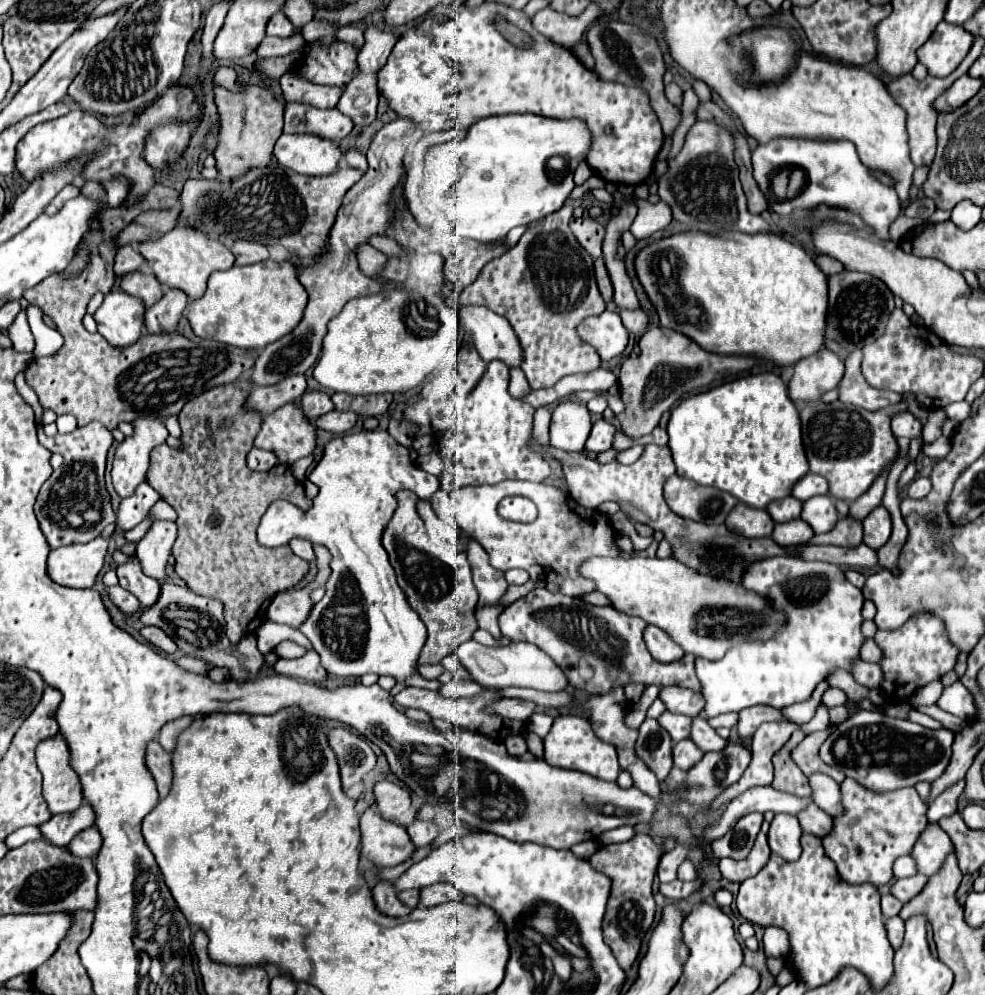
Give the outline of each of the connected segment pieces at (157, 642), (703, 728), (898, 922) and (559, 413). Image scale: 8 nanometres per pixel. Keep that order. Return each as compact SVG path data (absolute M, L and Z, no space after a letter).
M143 627L143 629L141 629L141 635L143 635L149 643L153 643L157 649L165 651L167 655L171 655L171 653L177 651L175 641L171 641L171 637L169 637L163 629L157 629L157 627Z
M693 717L689 739L695 741L701 751L719 751L723 749L723 745L727 745L727 741L721 739L703 717Z
M891 917L885 921L885 929L887 929L887 937L889 937L889 943L891 947L899 949L901 941L903 941L903 933L905 933L905 927L903 927L903 919L901 917Z
M561 401L553 409L549 443L563 451L583 451L591 431L591 417L583 403Z

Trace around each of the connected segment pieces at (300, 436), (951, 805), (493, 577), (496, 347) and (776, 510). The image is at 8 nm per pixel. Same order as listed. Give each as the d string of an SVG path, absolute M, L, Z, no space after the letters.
M287 403L283 407L279 407L277 411L273 411L271 415L267 415L263 419L261 431L255 439L255 447L273 451L279 457L279 463L285 463L285 465L293 465L297 459L311 455L315 445L317 445L315 425L309 423L309 419L303 415L303 411L295 403Z
M957 781L955 785L947 787L945 793L941 793L939 797L935 797L929 805L929 823L937 823L941 817L947 817L947 815L953 815L957 811L957 797L961 795L963 791L963 781Z
M470 539L467 545L467 559L471 563L473 571L473 583L479 591L479 607L481 605L499 605L501 597L507 591L507 581L503 571L491 567L487 553L481 549L481 545Z
M467 307L459 317L465 331L475 337L475 349L483 361L499 359L509 369L521 367L523 349L507 319L483 307Z
M785 497L785 499L779 499L779 501L771 501L767 505L767 513L771 515L771 519L775 523L785 523L785 521L791 521L791 519L797 519L801 515L801 501L795 499L795 497Z

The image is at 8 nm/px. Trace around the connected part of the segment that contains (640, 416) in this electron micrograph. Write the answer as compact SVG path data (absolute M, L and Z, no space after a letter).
M663 327L647 329L639 339L639 347L641 347L639 357L625 359L619 373L621 401L625 403L625 411L619 413L617 419L621 423L623 433L631 439L649 435L659 425L663 411L671 409L671 405L683 399L687 391L709 385L709 381L723 379L725 375L745 373L759 363L749 357L713 355L695 345L695 341L689 339L687 335Z

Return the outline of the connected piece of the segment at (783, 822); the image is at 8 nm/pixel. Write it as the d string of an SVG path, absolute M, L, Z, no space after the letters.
M775 815L775 819L771 821L771 829L769 829L771 851L779 853L787 861L799 859L799 853L801 853L799 837L801 837L801 833L803 831L801 831L801 825L799 825L797 817Z

